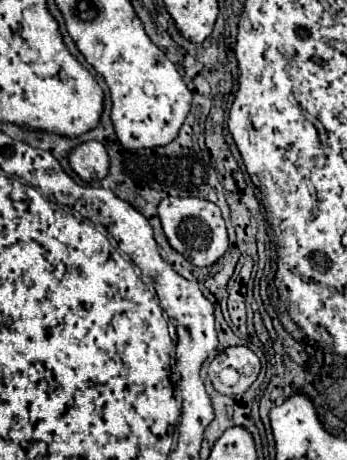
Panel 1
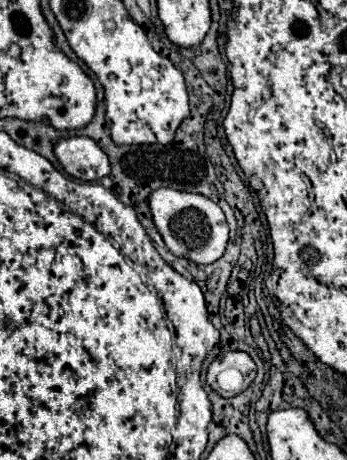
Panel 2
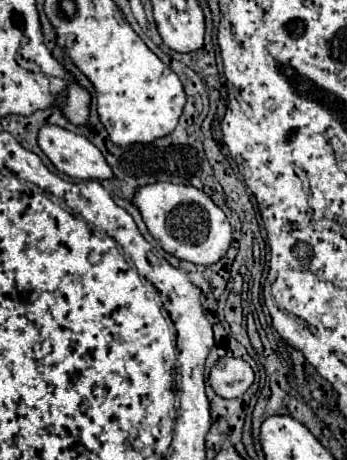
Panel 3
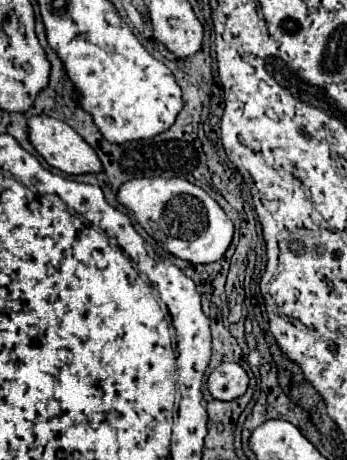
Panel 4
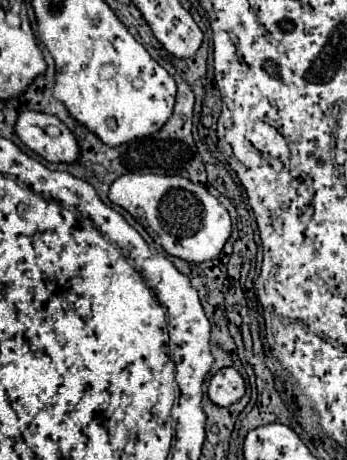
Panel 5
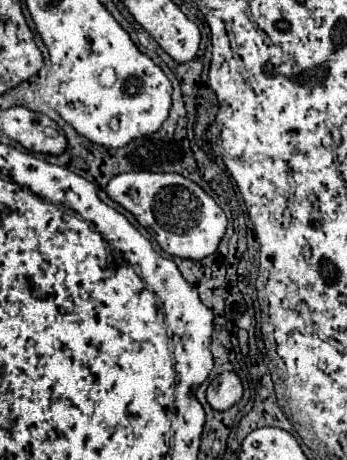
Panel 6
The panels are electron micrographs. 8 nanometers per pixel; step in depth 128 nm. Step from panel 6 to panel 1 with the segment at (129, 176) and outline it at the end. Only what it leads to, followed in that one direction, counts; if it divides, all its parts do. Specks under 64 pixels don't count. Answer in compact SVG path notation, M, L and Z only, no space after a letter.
M164 198L158 206L158 216L170 246L186 256L194 266L212 266L229 249L228 234L220 208L200 198Z

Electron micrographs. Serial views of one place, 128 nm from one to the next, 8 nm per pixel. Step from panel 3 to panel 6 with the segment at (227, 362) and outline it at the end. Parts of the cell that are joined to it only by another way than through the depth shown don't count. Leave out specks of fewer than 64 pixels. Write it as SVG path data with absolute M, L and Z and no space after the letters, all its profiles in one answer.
M234 372L218 374L206 390L208 404L220 412L232 408L240 398L242 398L242 382Z

